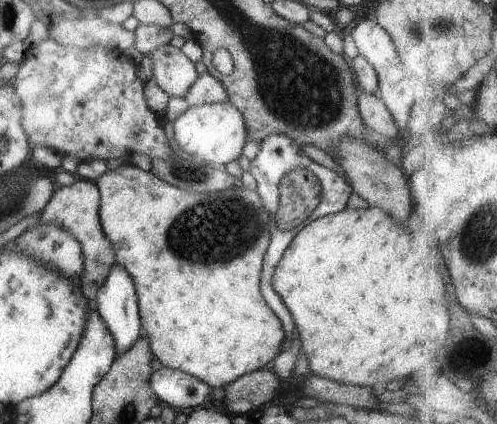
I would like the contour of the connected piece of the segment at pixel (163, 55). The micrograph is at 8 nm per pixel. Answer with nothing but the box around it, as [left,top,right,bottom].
[149,44,198,98]

